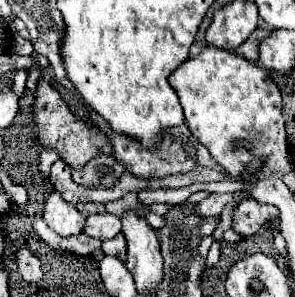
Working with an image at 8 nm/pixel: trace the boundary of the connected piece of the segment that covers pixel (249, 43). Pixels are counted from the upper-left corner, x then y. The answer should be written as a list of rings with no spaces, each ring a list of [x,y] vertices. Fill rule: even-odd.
[[[257,28],[241,46],[235,48],[235,52],[243,58],[247,58],[249,62],[257,62],[259,58],[259,42],[269,34],[269,30],[263,30],[263,28]]]

